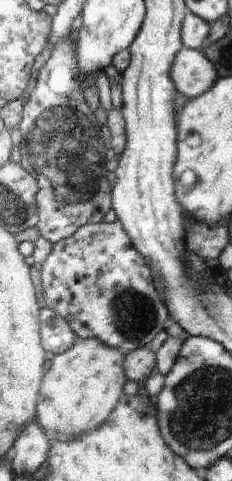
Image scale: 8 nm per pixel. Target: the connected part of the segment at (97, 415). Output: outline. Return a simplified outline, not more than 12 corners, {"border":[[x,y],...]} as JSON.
{"border":[[77,338],[42,377],[50,439],[100,427],[125,387],[124,353]]}

